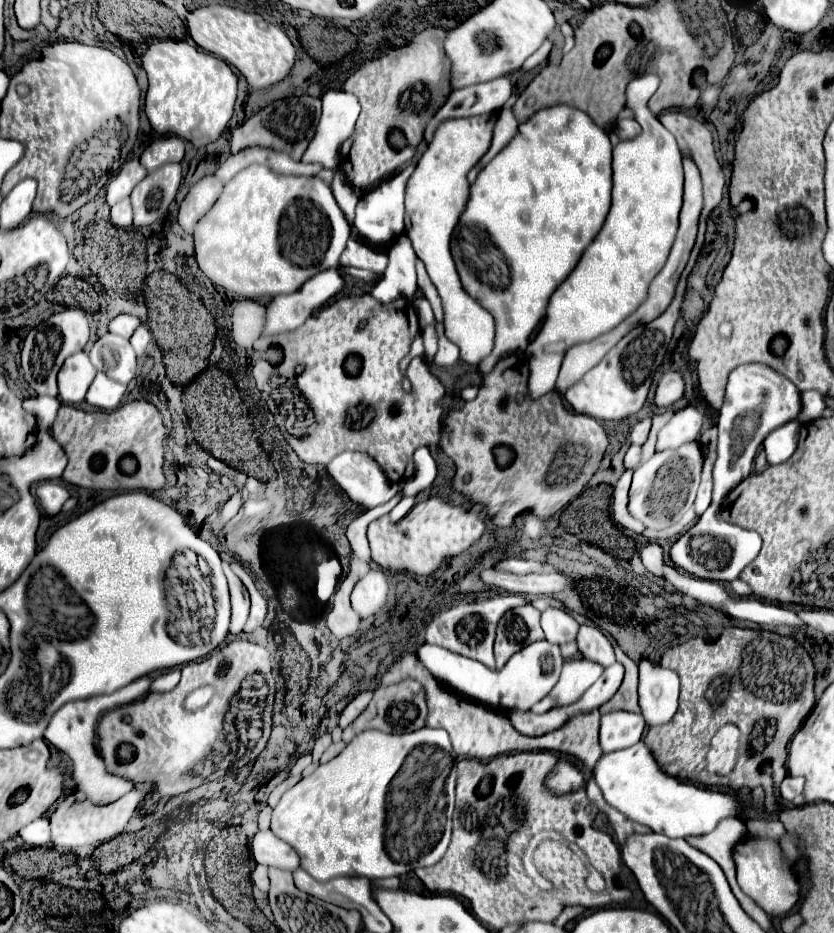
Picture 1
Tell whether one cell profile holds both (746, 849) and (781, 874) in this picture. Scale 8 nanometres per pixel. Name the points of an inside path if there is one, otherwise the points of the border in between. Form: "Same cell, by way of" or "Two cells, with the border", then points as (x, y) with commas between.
Same cell, by way of (771, 879)

